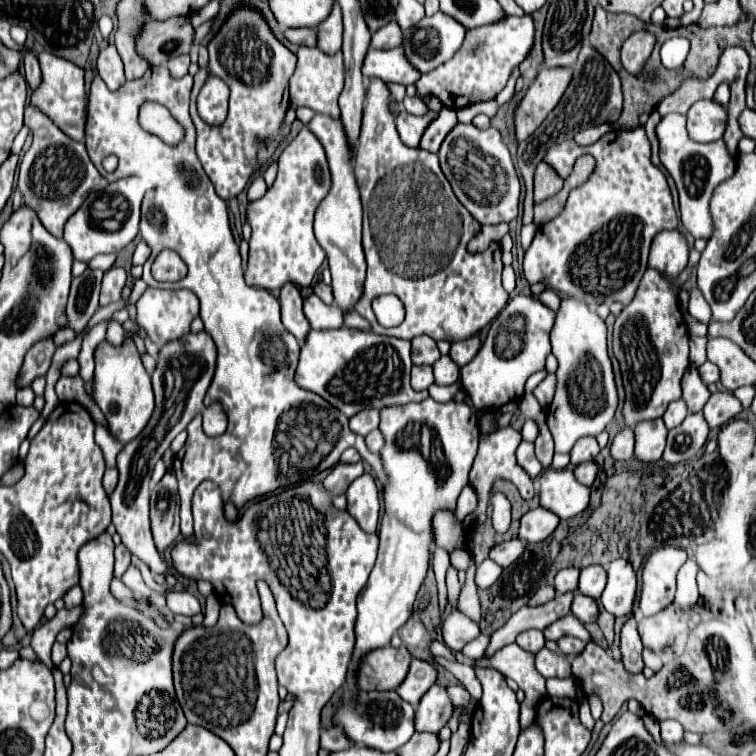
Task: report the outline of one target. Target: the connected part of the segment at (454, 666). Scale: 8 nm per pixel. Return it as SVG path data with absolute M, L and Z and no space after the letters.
M435 658L433 660L437 666L445 666L449 672L453 672L453 676L469 690L469 694L479 700L481 698L481 684L473 672L473 668L469 666L469 662L447 662L445 658Z

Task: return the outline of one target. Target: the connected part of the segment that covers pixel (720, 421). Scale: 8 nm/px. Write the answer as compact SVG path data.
M715 392L711 394L709 402L703 408L703 414L707 418L707 424L711 428L721 428L723 424L737 418L737 414L743 410L741 402L733 396L733 392Z

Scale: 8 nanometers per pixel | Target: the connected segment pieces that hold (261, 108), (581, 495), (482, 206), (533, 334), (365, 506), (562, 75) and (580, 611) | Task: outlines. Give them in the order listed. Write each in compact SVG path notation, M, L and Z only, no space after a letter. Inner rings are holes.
M239 4L229 12L229 16L225 18L225 22L221 24L219 32L213 36L207 48L209 48L209 64L207 68L201 68L193 77L191 118L197 128L197 156L203 164L203 170L213 182L215 192L223 200L229 200L245 190L245 186L255 176L255 172L259 172L263 166L267 166L267 162L271 162L275 150L291 134L291 124L285 122L285 112L289 110L289 78L295 72L297 56L281 40L277 40L277 36L265 22L263 14L249 4ZM207 76L217 76L231 88L229 116L221 126L207 126L197 112L197 97Z
M547 470L539 476L541 482L541 506L567 520L589 506L591 488L577 482L573 470Z
M457 124L439 148L439 162L459 202L481 224L511 222L519 214L521 184L507 144L497 128L477 128L475 124Z
M515 296L489 324L485 344L477 358L461 368L463 388L471 396L477 410L497 410L507 402L519 402L525 382L531 374L545 368L545 358L551 352L549 334L555 324L555 312L535 296Z
M371 474L359 476L347 490L347 512L367 532L375 534L379 528L379 490Z
M571 66L539 68L535 82L529 86L519 108L515 110L515 130L519 142L529 138L549 116L549 112L559 104L565 88L571 84L571 78Z
M575 594L575 600L573 600L573 606L571 606L573 614L577 618L581 618L581 622L597 622L597 616L599 616L599 604L597 600L585 596L585 594Z

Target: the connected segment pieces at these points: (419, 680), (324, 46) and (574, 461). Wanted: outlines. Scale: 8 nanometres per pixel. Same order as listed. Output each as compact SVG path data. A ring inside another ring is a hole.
M413 660L405 682L397 688L397 694L401 694L401 698L407 700L411 706L417 706L421 696L435 682L437 682L437 666L427 660Z
M335 4L333 14L317 26L319 30L319 48L325 54L337 54L343 46L343 20L341 20L341 8Z
M581 438L577 442L577 446L573 446L571 450L571 464L569 466L579 466L583 462L589 462L589 460L595 460L595 456L599 454L599 444L595 438Z

